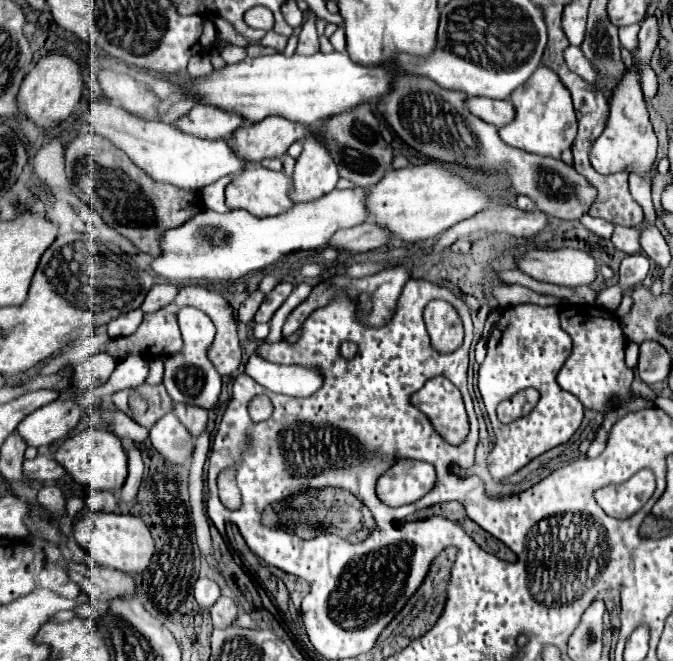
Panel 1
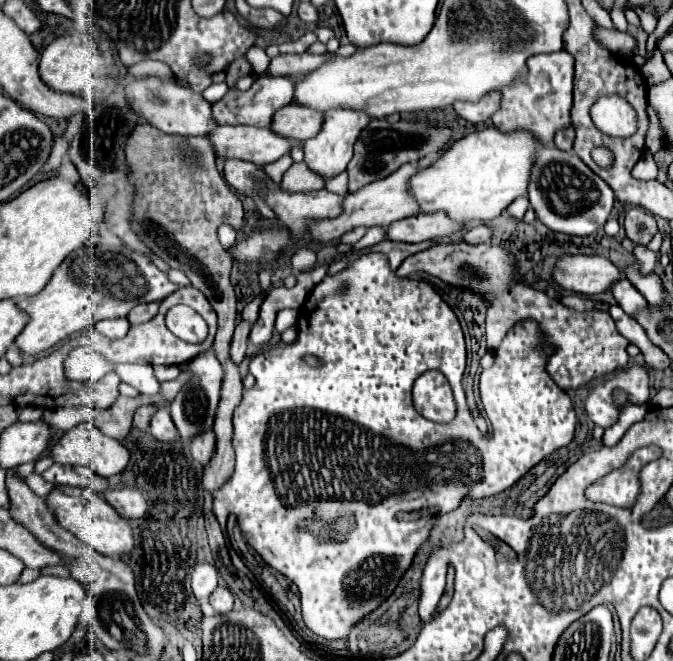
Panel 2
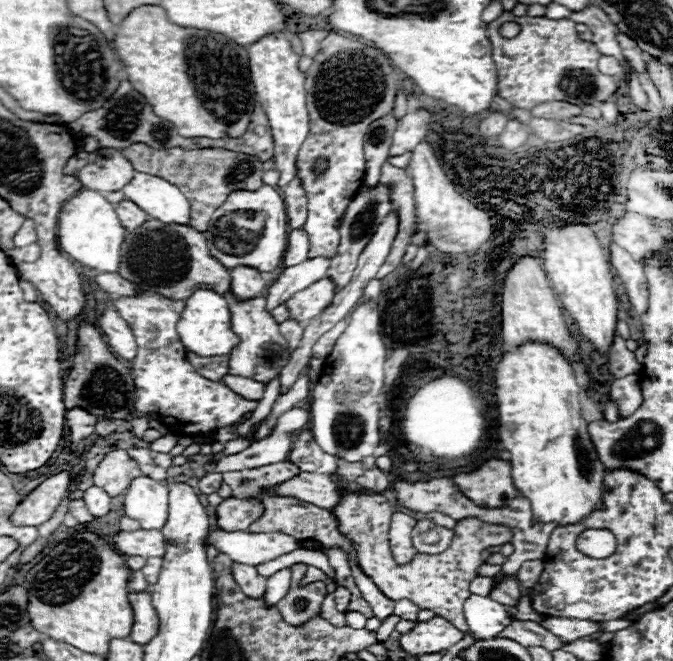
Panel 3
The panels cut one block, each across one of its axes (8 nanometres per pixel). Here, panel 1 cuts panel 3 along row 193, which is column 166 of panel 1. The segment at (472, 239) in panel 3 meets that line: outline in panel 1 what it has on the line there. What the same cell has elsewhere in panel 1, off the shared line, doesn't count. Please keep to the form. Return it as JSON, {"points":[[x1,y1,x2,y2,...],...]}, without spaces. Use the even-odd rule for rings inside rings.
{"points":[[170,412,162,416,150,428,152,446,166,456,172,464,184,464,192,452,192,436,190,432,176,420,176,414]]}

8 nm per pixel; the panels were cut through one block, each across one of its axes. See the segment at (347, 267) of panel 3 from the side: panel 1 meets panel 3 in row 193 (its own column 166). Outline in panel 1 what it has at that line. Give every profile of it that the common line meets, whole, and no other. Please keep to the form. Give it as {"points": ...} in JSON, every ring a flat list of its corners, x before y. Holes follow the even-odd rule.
{"points":[[184,306,178,310,178,326,180,326,182,340,184,340,184,352,180,352,176,356,168,356,168,360,164,360,164,366,166,366,164,386,174,404,190,404,190,406,200,406,200,408,210,410,216,406,220,388,222,388,220,374,216,372,216,368,212,366,212,362,206,356,208,344,212,344,214,334,216,334,214,324,198,308]]}

